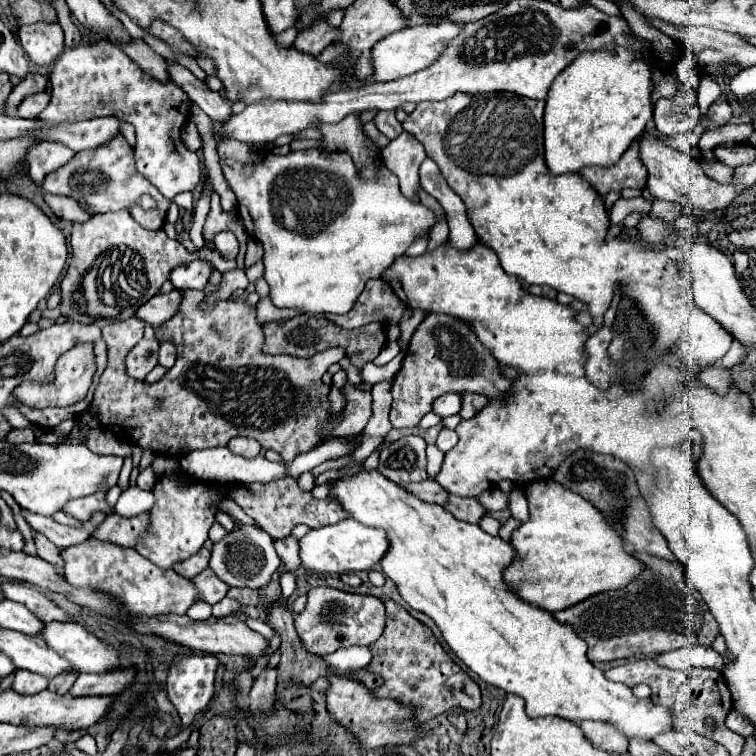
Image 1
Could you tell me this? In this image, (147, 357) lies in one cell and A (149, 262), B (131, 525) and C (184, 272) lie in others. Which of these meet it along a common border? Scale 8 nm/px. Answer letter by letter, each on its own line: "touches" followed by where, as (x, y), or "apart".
A: apart
B: apart
C: apart

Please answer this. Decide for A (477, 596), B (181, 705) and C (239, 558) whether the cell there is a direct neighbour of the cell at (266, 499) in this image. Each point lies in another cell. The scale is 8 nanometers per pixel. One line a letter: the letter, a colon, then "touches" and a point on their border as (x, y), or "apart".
A: touches (342, 506)
B: apart
C: touches (266, 532)

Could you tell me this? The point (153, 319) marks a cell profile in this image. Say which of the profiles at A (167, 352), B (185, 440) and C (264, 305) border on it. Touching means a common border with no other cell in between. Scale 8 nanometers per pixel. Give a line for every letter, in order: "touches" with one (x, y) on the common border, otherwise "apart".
A: apart
B: touches (175, 312)
C: apart

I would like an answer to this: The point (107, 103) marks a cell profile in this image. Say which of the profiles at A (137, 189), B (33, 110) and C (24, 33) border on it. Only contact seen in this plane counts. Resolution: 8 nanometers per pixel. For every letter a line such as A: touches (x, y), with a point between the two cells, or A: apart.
A: touches (148, 179)
B: touches (48, 103)
C: touches (58, 57)

